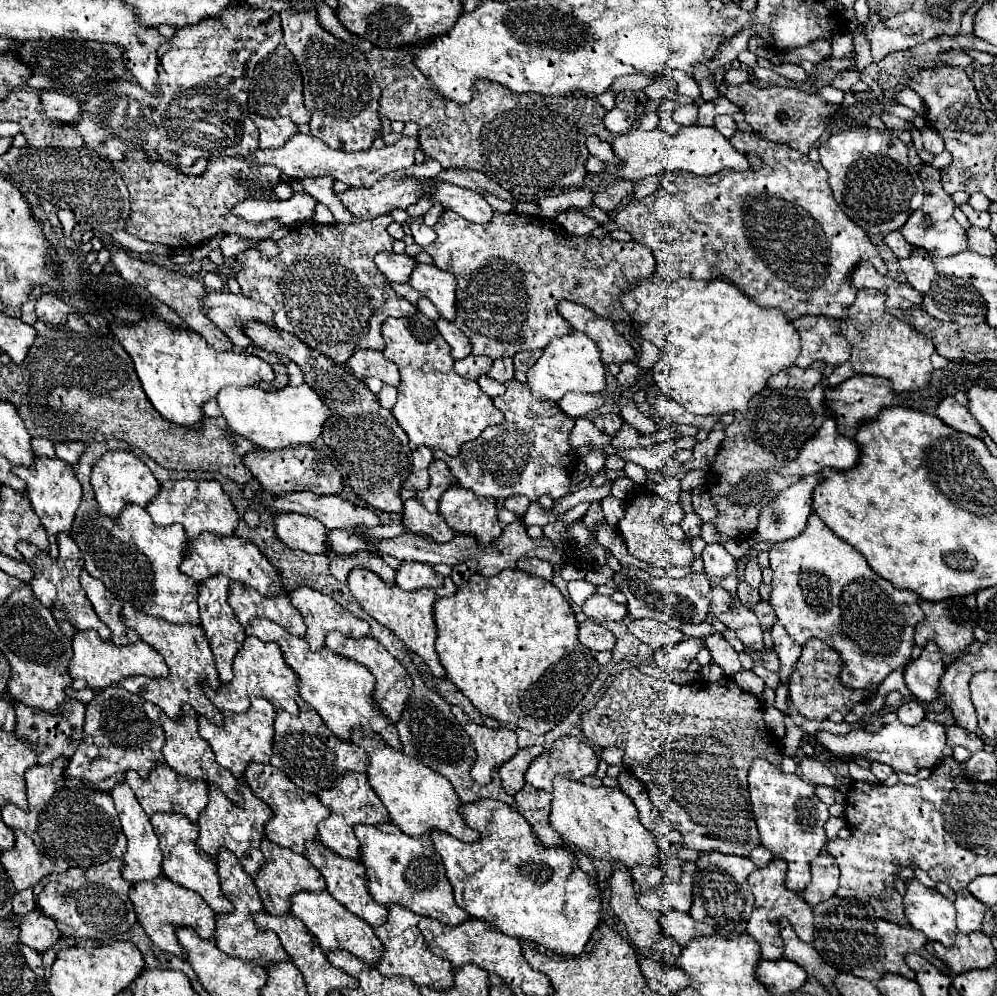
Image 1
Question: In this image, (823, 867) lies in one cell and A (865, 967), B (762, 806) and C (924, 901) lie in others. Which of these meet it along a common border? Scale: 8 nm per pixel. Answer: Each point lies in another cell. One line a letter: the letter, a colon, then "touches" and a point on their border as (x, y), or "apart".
A: touches (823, 901)
B: touches (810, 871)
C: apart

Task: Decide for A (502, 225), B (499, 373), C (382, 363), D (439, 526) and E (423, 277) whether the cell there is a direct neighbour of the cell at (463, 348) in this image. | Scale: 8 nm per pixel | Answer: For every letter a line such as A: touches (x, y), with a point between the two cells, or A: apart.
A: touches (464, 335)
B: apart
C: apart
D: apart
E: touches (446, 319)

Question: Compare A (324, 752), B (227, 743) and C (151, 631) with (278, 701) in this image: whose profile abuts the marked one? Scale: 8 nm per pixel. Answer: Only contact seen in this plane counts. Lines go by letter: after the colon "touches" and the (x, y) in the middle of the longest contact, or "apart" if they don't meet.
A: touches (287, 711)
B: touches (249, 705)
C: touches (208, 697)

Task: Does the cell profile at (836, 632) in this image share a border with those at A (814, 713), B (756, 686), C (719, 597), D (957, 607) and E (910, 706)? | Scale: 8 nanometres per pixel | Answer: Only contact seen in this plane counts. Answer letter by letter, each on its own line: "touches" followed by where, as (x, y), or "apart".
A: touches (841, 665)
B: apart
C: apart
D: touches (919, 623)
E: apart

